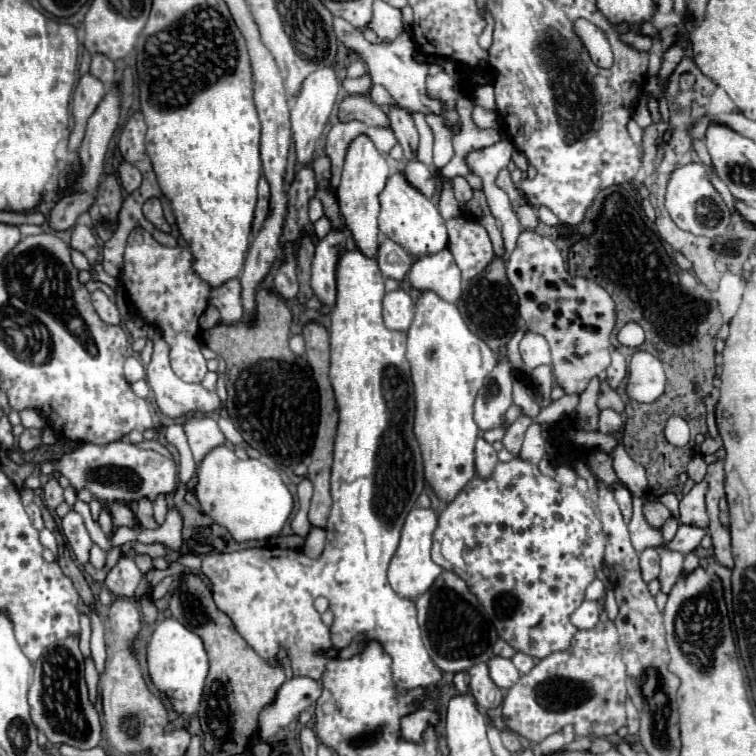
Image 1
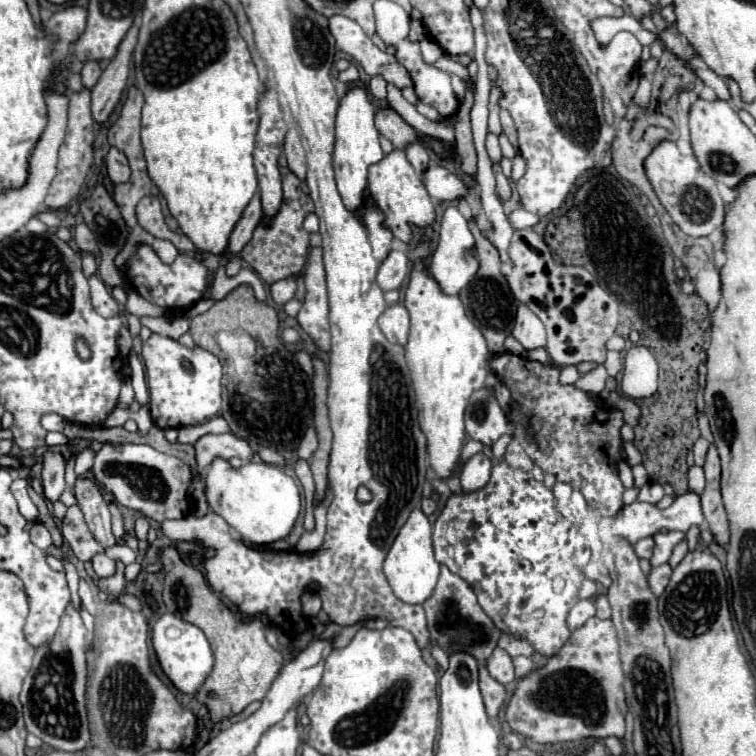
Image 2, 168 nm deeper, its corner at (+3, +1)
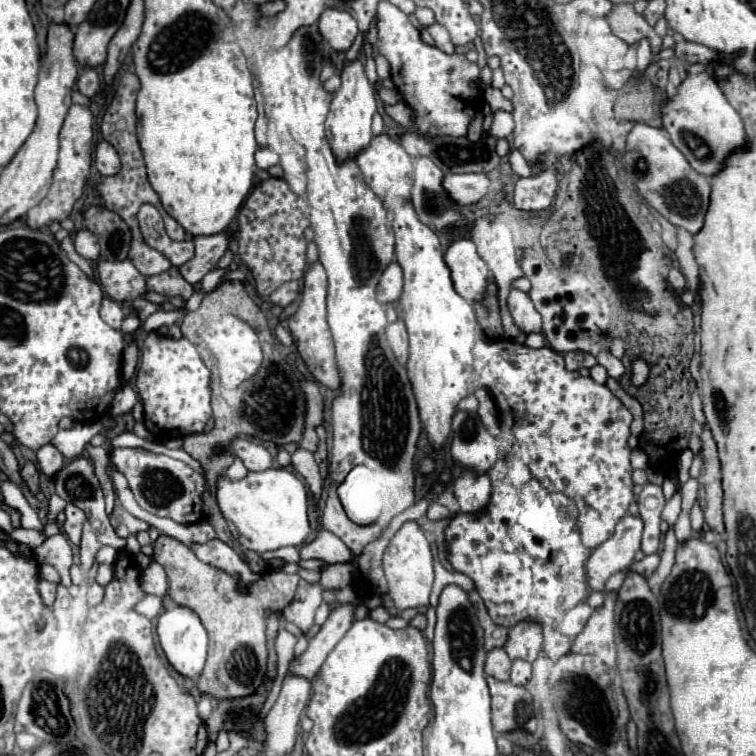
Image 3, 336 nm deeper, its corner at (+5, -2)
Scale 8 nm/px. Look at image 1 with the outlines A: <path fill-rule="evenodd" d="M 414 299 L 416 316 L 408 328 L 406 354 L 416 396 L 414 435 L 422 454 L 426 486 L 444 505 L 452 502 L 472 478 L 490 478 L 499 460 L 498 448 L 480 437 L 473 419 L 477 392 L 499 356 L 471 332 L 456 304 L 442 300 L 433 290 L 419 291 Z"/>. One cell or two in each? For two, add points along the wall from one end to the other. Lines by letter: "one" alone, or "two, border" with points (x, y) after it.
A: two, border (479, 435), (473, 447), (475, 476)

